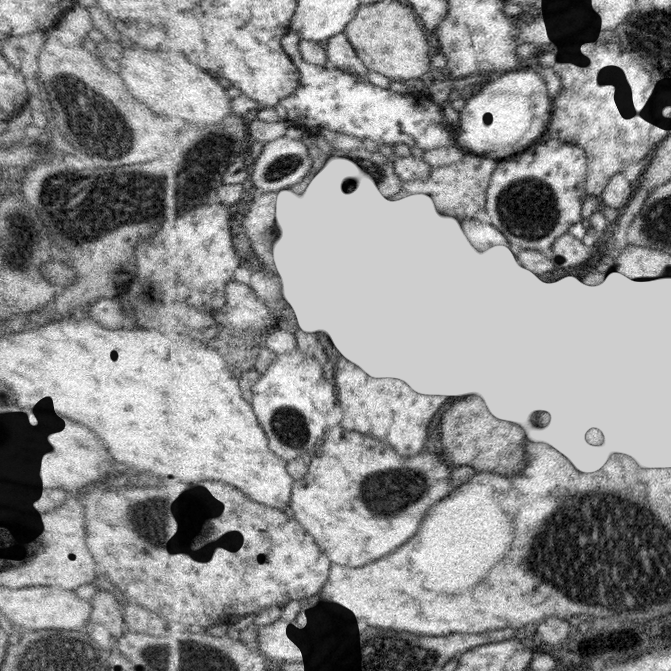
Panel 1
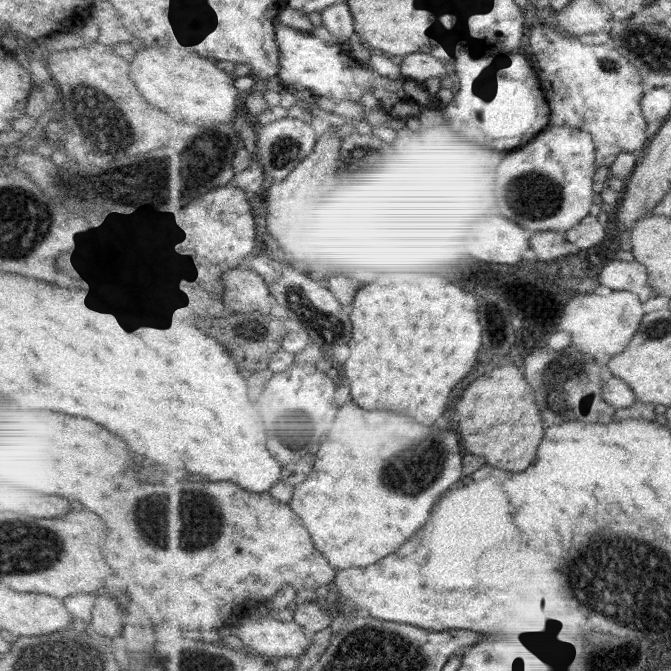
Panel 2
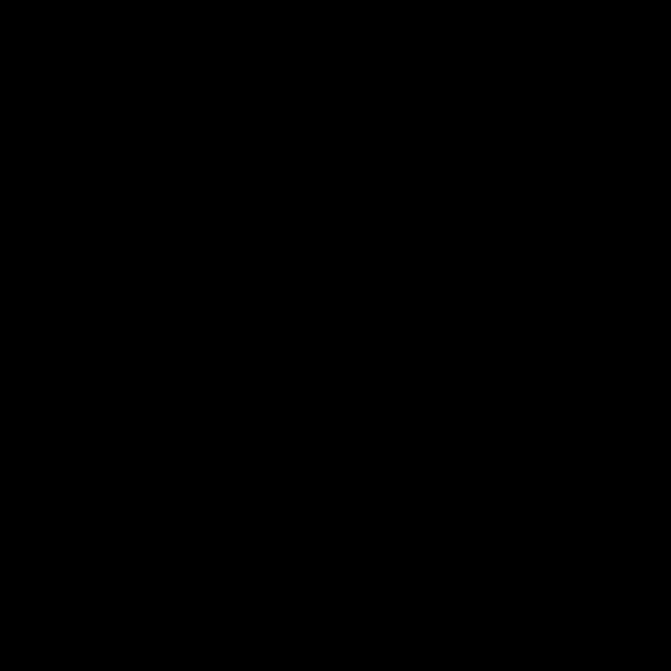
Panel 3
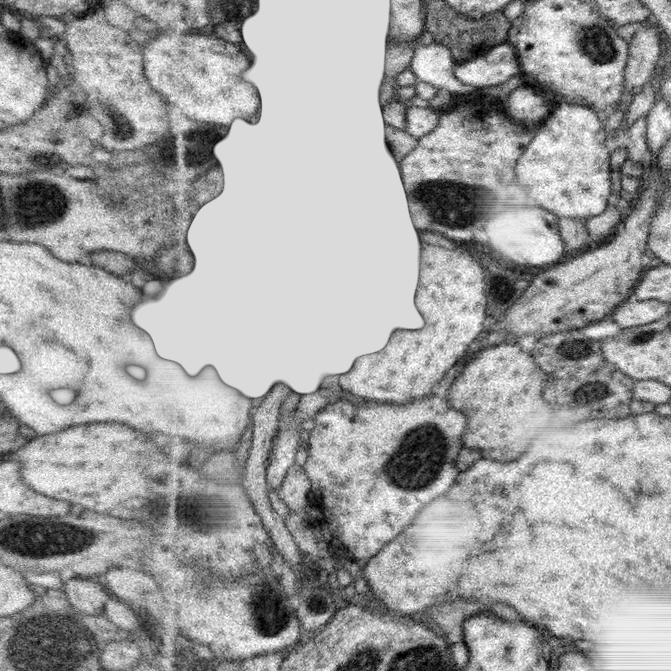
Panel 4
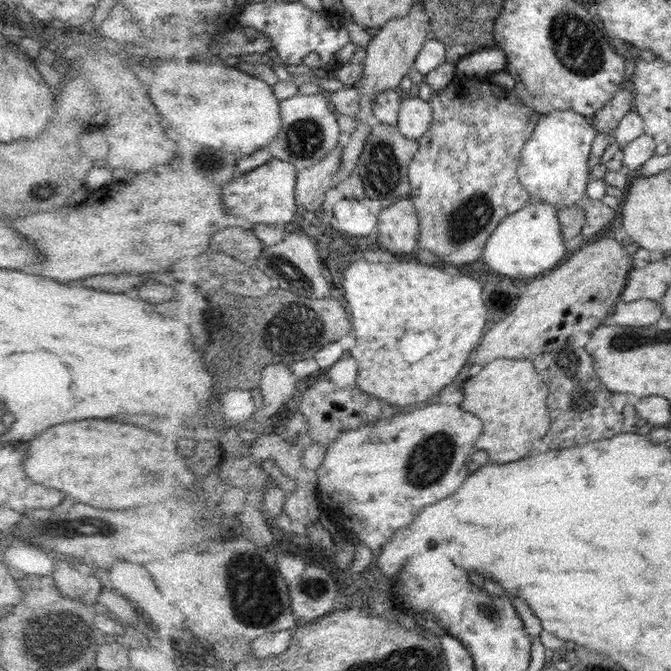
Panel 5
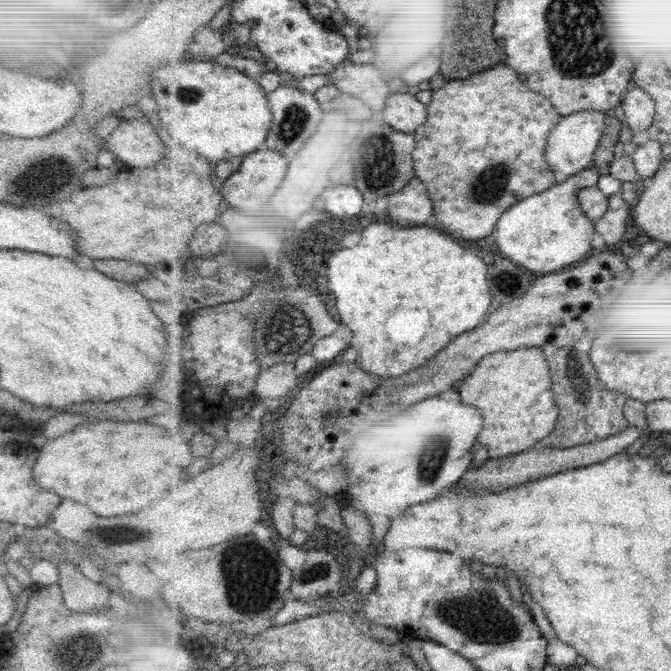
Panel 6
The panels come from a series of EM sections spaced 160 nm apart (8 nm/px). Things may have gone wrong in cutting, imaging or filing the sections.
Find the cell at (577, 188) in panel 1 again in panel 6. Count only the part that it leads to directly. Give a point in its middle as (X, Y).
(571, 145)

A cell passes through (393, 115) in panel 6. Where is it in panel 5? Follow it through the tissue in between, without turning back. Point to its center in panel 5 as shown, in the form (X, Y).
(415, 117)

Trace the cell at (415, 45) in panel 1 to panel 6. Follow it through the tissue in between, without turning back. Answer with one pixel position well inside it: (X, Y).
(371, 0)

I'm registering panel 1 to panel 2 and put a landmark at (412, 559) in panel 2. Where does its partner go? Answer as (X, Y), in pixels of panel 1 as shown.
(409, 564)

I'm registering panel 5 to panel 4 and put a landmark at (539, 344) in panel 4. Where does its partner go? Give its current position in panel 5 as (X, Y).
(534, 355)

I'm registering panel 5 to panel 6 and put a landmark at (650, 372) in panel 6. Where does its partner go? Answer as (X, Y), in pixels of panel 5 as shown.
(645, 370)

